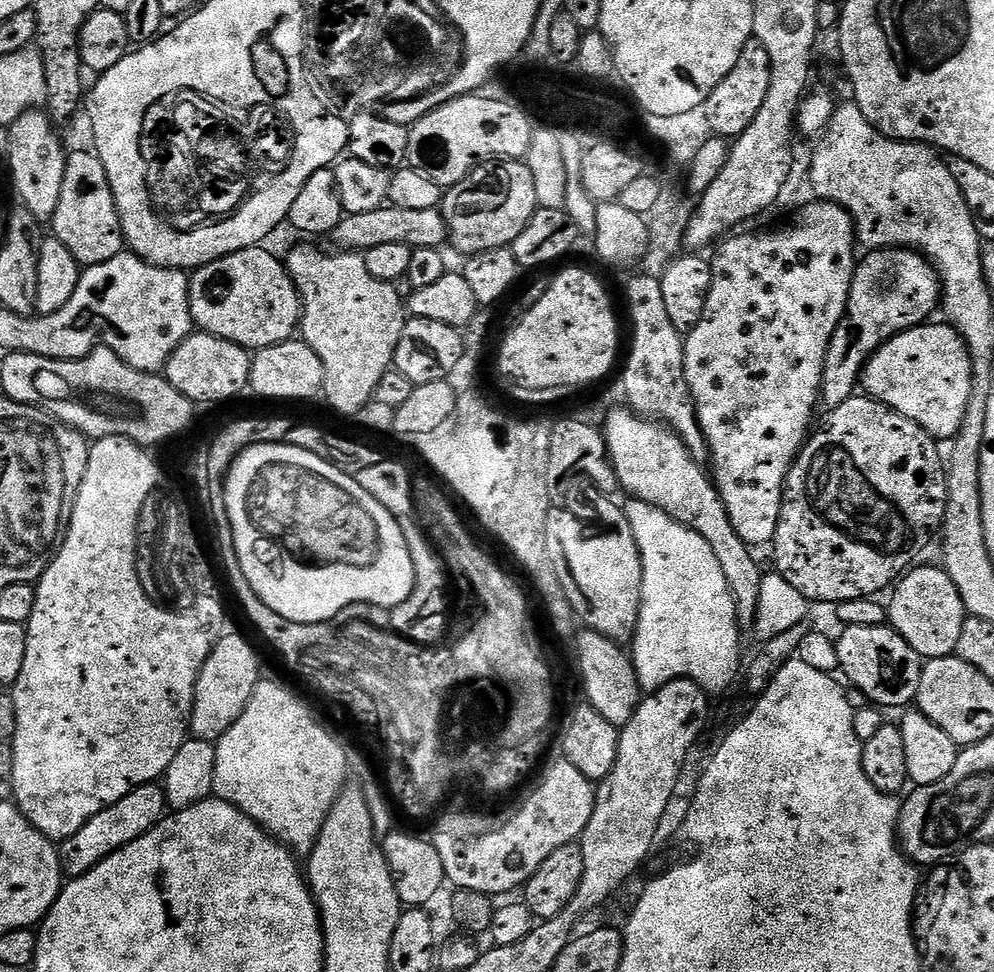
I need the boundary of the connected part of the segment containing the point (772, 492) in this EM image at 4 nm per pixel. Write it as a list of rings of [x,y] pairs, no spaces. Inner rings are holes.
[[[817,199],[797,211],[794,218],[796,218],[796,228],[784,228],[781,232],[752,232],[749,236],[732,234],[715,249],[717,250],[716,257],[711,257],[710,260],[712,285],[710,294],[706,298],[706,306],[702,310],[702,318],[684,336],[686,386],[688,393],[692,395],[692,405],[696,407],[696,417],[700,423],[704,441],[708,443],[708,456],[716,463],[714,483],[726,506],[730,522],[734,522],[734,530],[738,530],[738,538],[742,538],[742,542],[746,542],[749,546],[771,545],[772,539],[776,536],[780,503],[784,500],[784,479],[788,477],[792,462],[800,455],[800,449],[804,447],[810,435],[810,429],[813,427],[812,415],[815,414],[816,408],[818,409],[826,354],[834,330],[847,313],[852,276],[856,272],[858,263],[858,255],[856,256],[858,237],[854,231],[852,218],[843,206],[833,204],[830,200]]]

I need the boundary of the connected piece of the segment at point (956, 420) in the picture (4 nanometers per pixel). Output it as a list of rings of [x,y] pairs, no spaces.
[[[925,322],[918,328],[908,328],[899,332],[881,346],[867,364],[862,373],[862,388],[873,400],[882,402],[898,414],[910,418],[922,430],[926,430],[937,441],[951,441],[964,424],[964,415],[972,393],[972,359],[964,339],[947,322],[932,324]]]

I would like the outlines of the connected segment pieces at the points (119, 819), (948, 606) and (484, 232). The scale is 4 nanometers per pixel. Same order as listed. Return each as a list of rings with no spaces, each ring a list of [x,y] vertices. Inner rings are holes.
[[[156,782],[138,786],[133,792],[126,794],[126,798],[94,814],[94,818],[90,818],[90,822],[86,822],[82,830],[78,830],[78,834],[74,834],[59,845],[60,867],[63,875],[71,878],[86,874],[91,868],[98,866],[98,862],[102,862],[122,846],[146,834],[159,820],[164,819],[165,815],[166,801],[163,787]]]
[[[921,566],[909,569],[893,587],[890,594],[892,598],[886,606],[889,625],[896,629],[921,659],[953,655],[967,616],[965,604],[943,567]]]
[[[504,158],[499,162],[485,163],[483,168],[484,172],[473,171],[468,179],[447,189],[438,205],[444,219],[447,243],[452,243],[464,258],[511,246],[514,238],[526,230],[526,222],[534,218],[538,207],[534,174],[527,163]]]

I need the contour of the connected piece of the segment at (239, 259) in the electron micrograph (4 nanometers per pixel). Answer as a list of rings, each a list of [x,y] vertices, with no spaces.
[[[257,246],[255,248],[247,248],[246,250],[238,250],[237,252],[230,253],[229,256],[218,258],[214,262],[203,264],[201,268],[195,269],[195,271],[191,273],[188,281],[188,301],[190,302],[190,310],[192,311],[192,323],[199,331],[209,332],[209,334],[217,336],[218,338],[226,338],[230,342],[240,344],[242,347],[249,350],[269,348],[275,344],[281,344],[282,342],[291,340],[297,335],[300,327],[300,293],[297,292],[294,282],[288,276],[288,269],[285,261],[281,259],[281,257],[279,260],[274,253],[267,252],[266,249],[267,247]]]

